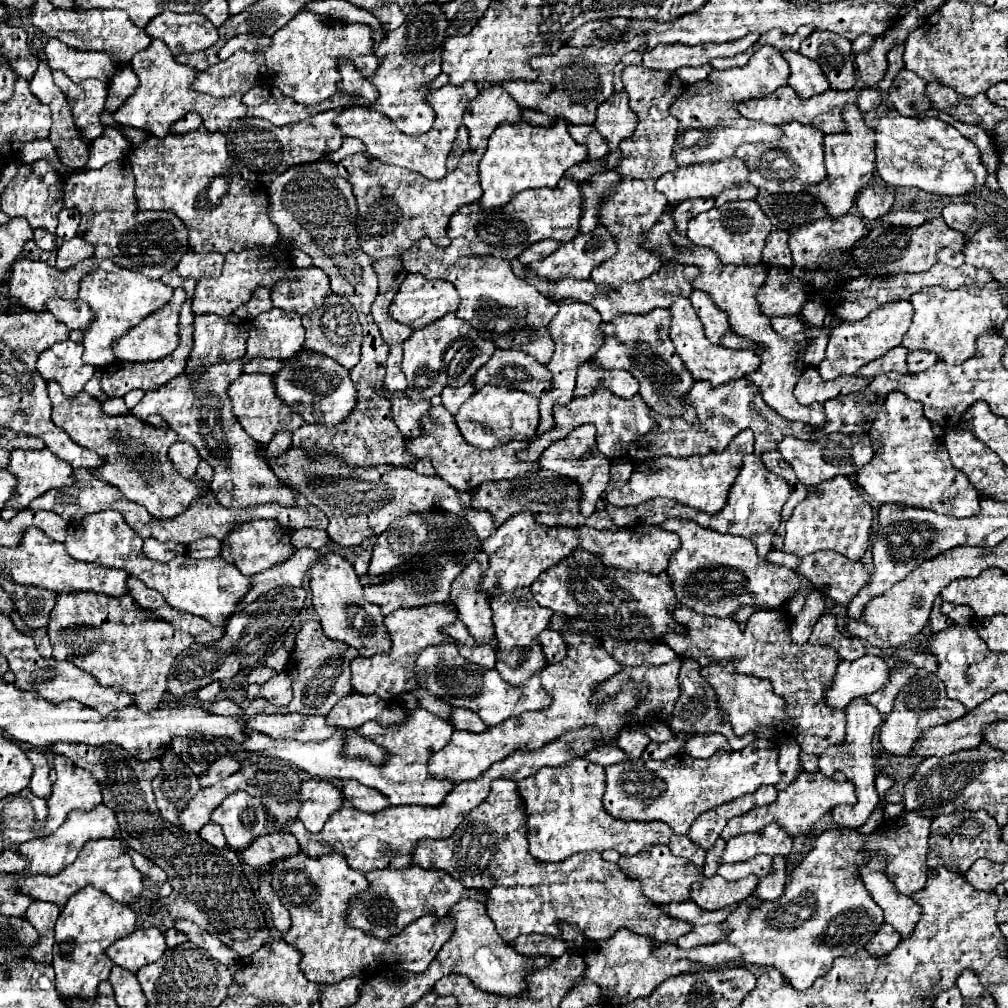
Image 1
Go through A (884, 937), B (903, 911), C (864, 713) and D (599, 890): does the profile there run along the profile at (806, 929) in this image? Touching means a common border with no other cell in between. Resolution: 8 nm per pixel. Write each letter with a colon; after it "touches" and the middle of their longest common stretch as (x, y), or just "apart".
A: touches (874, 934)
B: touches (887, 876)
C: touches (846, 828)
D: touches (665, 942)

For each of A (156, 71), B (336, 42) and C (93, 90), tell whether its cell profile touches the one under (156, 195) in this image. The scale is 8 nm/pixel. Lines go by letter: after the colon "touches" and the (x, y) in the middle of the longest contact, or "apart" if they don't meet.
A: touches (211, 131)
B: apart
C: apart

